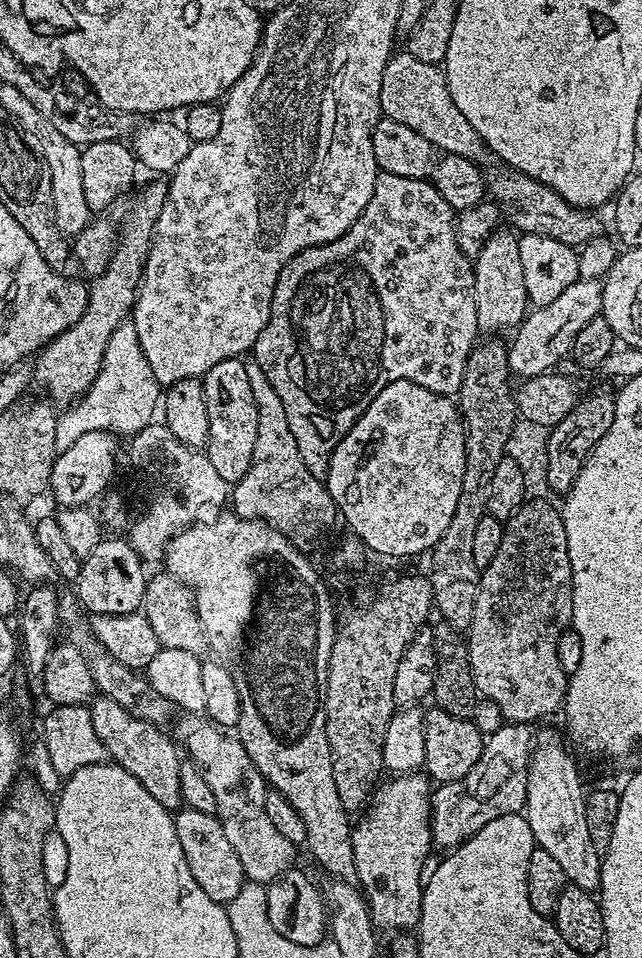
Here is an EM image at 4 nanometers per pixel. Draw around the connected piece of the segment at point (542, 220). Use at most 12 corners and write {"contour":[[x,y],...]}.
{"contour":[[507,166],[483,169],[517,233],[573,246],[601,235],[591,211]]}

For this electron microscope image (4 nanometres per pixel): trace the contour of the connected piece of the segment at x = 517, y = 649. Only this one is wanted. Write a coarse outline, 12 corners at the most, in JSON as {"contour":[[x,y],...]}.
{"contour":[[525,499],[480,573],[470,674],[505,721],[559,713],[561,509]]}

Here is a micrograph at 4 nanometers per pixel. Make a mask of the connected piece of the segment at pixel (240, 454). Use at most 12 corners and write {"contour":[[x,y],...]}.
{"contour":[[240,358],[203,376],[214,471],[235,486],[258,442],[258,402]]}

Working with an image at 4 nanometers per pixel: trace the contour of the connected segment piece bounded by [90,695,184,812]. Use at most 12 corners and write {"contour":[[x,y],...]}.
{"contour":[[93,699],[111,763],[168,811],[184,795],[182,752],[159,725]]}

